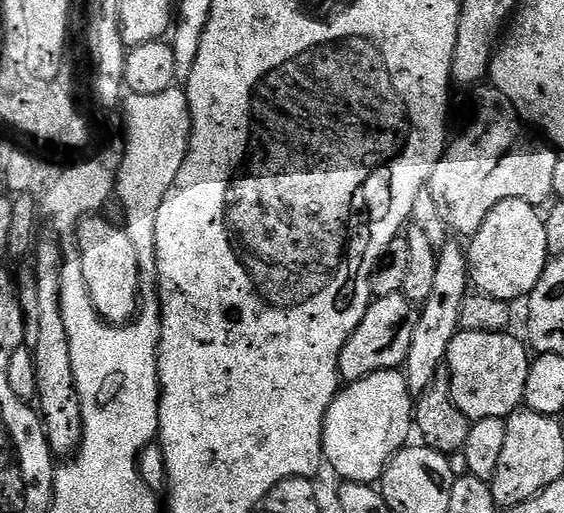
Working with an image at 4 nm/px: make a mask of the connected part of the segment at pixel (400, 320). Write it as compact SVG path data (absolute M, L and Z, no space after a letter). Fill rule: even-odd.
M401 292L376 297L370 303L367 314L363 314L363 322L359 322L359 326L343 346L337 363L342 381L354 384L376 372L400 369L411 350L411 338L415 334L417 322L415 306Z

